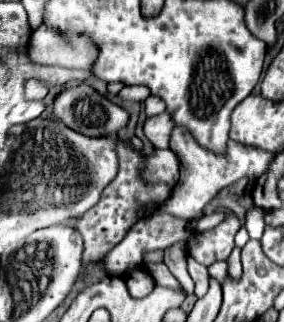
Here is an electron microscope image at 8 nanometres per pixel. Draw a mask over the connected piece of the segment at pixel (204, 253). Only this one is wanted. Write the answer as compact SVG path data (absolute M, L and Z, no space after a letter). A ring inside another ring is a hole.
M222 208L220 212L224 212L226 218L216 228L196 234L188 250L188 254L204 266L210 266L218 260L226 260L234 248L234 236L238 232L240 220L232 210Z

